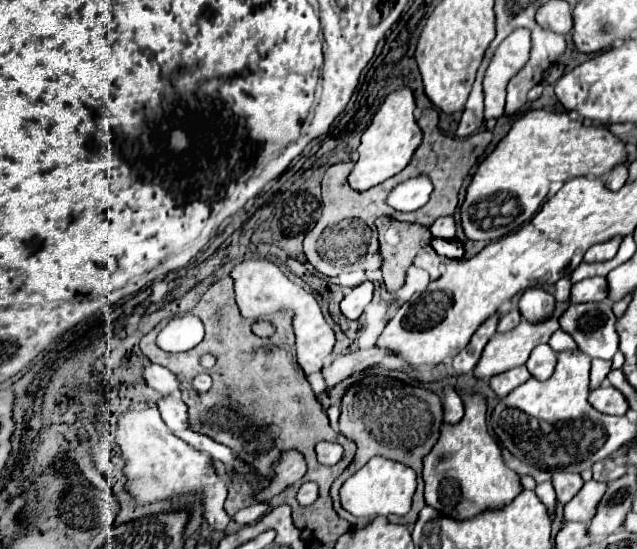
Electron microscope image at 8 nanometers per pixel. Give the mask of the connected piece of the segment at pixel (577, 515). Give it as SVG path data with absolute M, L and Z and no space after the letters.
M588 481L574 497L564 505L564 519L588 523L596 511L596 503L606 491L606 483Z

